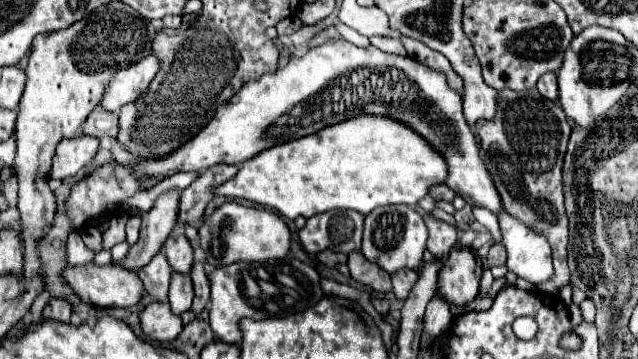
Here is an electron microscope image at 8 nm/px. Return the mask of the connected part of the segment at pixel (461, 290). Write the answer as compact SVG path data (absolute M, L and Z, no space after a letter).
M455 246L439 270L437 294L449 304L467 306L479 294L479 278L475 254L469 248Z

